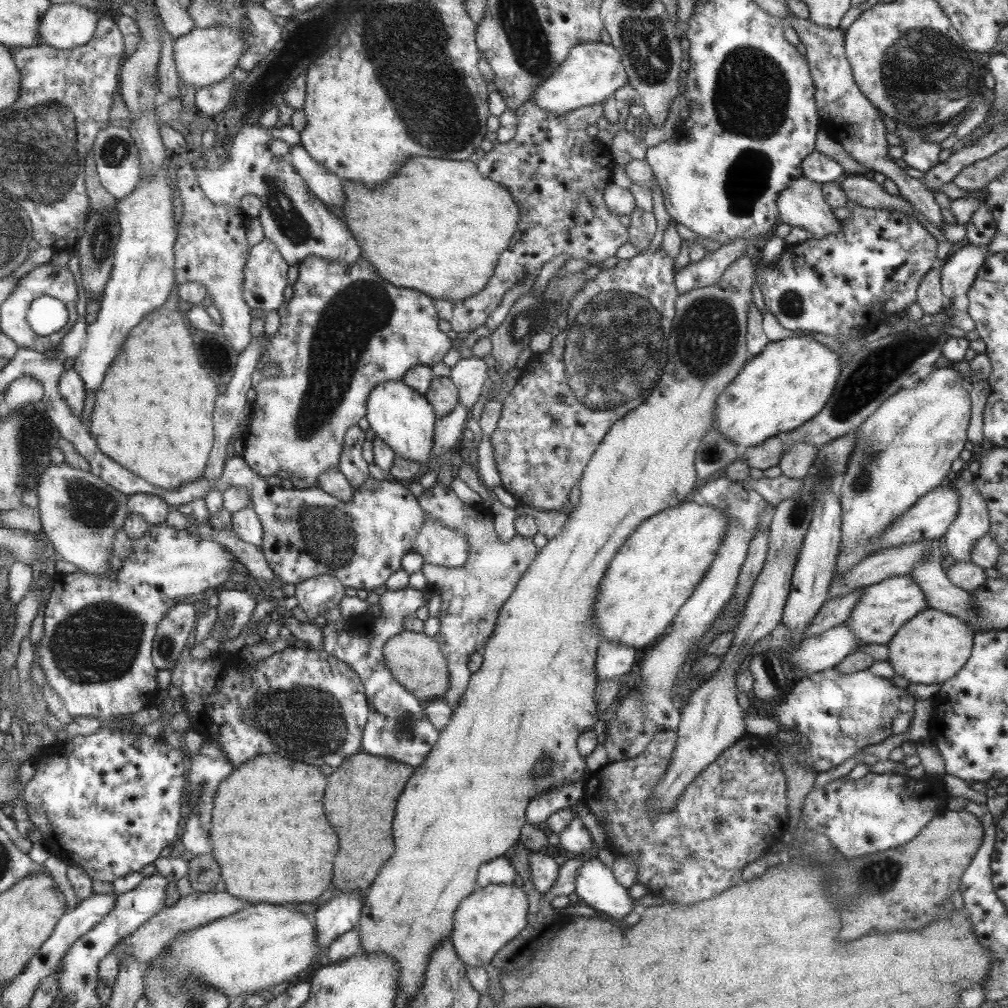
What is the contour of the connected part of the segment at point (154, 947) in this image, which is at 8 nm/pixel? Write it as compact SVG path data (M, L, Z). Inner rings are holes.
M192 890L187 896L180 897L174 905L163 907L156 915L153 915L147 923L140 926L137 932L122 939L113 953L117 953L121 961L125 957L133 955L137 957L138 961L148 963L150 960L153 960L154 957L157 957L162 952L162 948L166 947L178 934L181 935L182 932L190 931L208 922L229 916L234 912L239 912L243 910L245 905L249 905L249 903L239 900L225 891L199 892Z

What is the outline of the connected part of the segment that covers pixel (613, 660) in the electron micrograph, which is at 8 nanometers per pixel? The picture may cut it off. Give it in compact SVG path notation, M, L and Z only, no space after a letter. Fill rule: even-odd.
M607 641L601 643L596 654L596 680L601 682L619 678L621 674L631 670L633 660L635 660L633 648L607 643Z

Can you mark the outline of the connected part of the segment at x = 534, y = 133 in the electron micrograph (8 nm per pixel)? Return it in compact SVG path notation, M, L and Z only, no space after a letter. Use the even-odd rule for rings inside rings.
M528 101L524 104L521 104L516 110L516 134L514 137L506 143L495 143L492 145L491 149L487 151L484 156L479 159L477 162L476 168L479 170L481 174L484 174L489 180L496 181L499 185L503 185L505 189L511 193L512 199L517 204L520 213L520 220L518 222L518 227L515 230L515 234L513 234L509 244L504 248L503 251L500 252L499 260L495 266L495 270L493 270L490 278L486 286L483 290L479 291L476 295L471 295L467 299L450 301L445 299L436 299L435 300L435 308L436 313L441 318L441 320L445 320L451 326L451 330L453 332L469 332L471 333L477 326L481 326L485 322L485 318L493 312L501 302L501 297L503 296L503 292L505 290L509 290L515 284L521 284L528 276L531 274L537 274L543 264L549 262L552 258L559 256L560 254L566 254L570 256L570 258L576 258L577 260L585 260L588 262L588 266L597 266L600 265L605 258L611 258L611 256L615 256L615 251L621 244L624 242L628 242L628 228L624 227L619 223L617 219L617 215L608 210L606 204L603 204L603 190L607 187L607 182L609 182L609 152L607 152L607 148L605 146L601 146L601 144L597 144L593 138L589 138L589 135L585 133L585 127L589 126L589 124L595 124L596 120L600 117L602 118L602 106L600 104L593 104L593 106L589 107L581 107L575 110L566 112L564 115L555 116L552 113L545 112L544 110L537 109L537 106L531 105Z

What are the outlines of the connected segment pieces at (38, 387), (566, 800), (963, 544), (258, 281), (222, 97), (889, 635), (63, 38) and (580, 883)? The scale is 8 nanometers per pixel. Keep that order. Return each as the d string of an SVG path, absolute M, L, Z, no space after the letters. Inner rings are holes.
M25 375L17 379L7 391L5 391L5 404L9 413L24 407L29 403L38 403L44 400L44 384L34 376Z
M577 783L561 785L559 789L536 796L526 808L526 822L531 826L537 826L539 822L547 820L553 812L575 805L582 798L584 792L584 783Z
M958 475L953 476L950 482L959 493L960 508L941 539L945 542L951 561L971 561L969 553L981 536L988 534L991 526L988 508L984 497L973 483L960 479Z
M264 238L250 247L241 286L245 305L265 313L277 310L283 300L281 292L287 286L287 268L287 262L272 241Z
M229 76L208 86L193 89L194 106L208 118L218 117L229 104L233 94L233 79Z
M909 574L893 576L881 583L863 587L847 620L843 623L847 624L852 632L855 632L860 644L886 646L903 624L925 610L925 608L927 608L927 601L920 584L913 577L909 577Z
M55 4L41 19L41 41L58 50L85 46L96 35L101 14L79 4Z
M597 856L591 857L586 861L580 862L580 867L576 872L576 879L574 880L574 892L572 899L580 904L590 906L597 913L605 913L611 920L617 924L621 924L621 919L625 916L635 905L635 901L627 896L627 888L621 885L612 875L612 870L603 865Z

